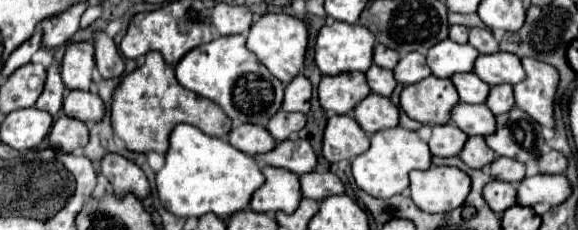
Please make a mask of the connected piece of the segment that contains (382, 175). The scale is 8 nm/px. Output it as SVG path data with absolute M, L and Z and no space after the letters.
M400 126L390 130L380 130L372 134L370 148L352 160L352 176L356 186L374 198L392 198L408 188L408 172L410 170L426 170L430 168L432 154L428 144L418 138L416 132L404 130Z

